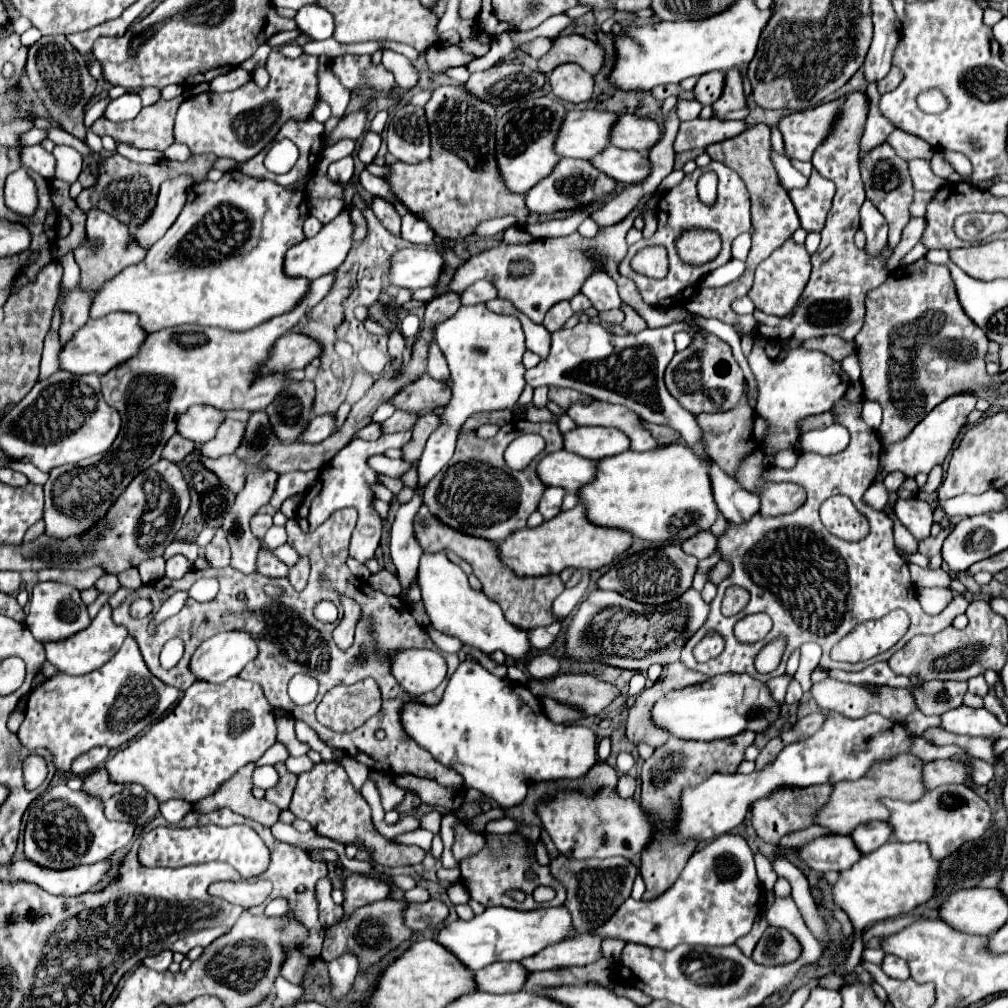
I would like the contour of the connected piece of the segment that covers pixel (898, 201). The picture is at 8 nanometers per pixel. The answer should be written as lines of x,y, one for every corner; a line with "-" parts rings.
880,144
872,148
862,160
860,160
860,172
866,186
866,198
872,200
872,204
882,212
890,226
890,248
894,250
902,238
902,230
910,220
910,202
914,196
912,180
908,174
908,164
890,148
890,144

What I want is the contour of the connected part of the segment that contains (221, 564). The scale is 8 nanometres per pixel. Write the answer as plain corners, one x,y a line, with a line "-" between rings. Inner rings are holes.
218,528
212,542
204,550
200,550
200,554
206,558
210,568
226,568
230,564
230,548
222,528

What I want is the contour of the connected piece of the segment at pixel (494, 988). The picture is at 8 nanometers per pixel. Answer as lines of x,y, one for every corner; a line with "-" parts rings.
490,964
480,972
474,972
476,988
490,994
506,994
520,992
526,980
526,970
516,964

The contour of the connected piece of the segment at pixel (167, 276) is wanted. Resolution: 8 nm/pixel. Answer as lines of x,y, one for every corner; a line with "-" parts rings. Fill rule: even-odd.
238,170
226,172
218,182
208,178
196,182
190,188
186,206
178,220
148,250
146,258
104,282
100,292
94,296
90,318
102,318
110,312
132,312
140,318
140,326
146,332
180,324
250,330
274,316
290,312
310,286
310,282
304,278
286,278
282,270
286,250
304,240
302,224
306,216
308,202
304,186
284,188
272,180
258,180

